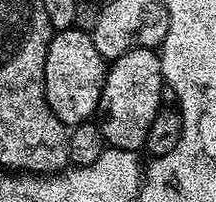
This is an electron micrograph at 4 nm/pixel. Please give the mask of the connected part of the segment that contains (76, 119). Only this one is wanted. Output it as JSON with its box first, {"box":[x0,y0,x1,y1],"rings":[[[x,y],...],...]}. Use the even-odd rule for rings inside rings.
{"box":[43,29,105,128],"rings":[[[72,29],[52,34],[51,43],[47,47],[45,69],[43,70],[43,92],[52,113],[59,118],[64,128],[78,127],[80,123],[88,122],[99,110],[99,98],[103,92],[103,77],[105,60],[99,56],[90,34],[86,31]]]}

